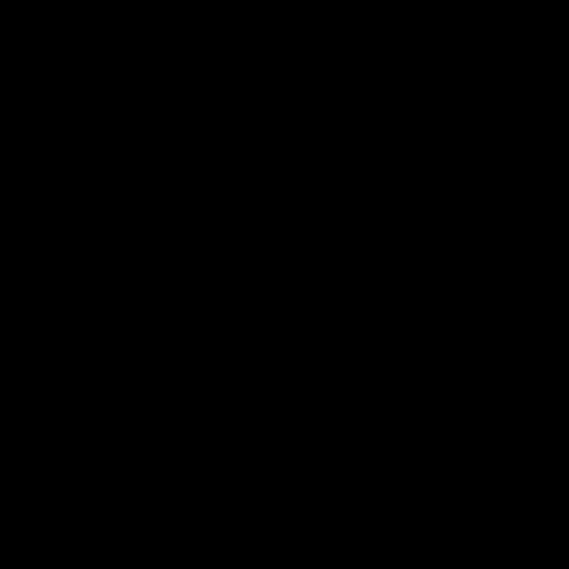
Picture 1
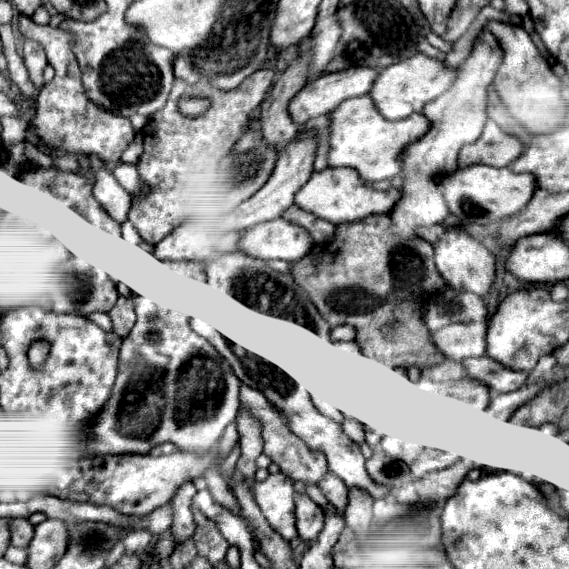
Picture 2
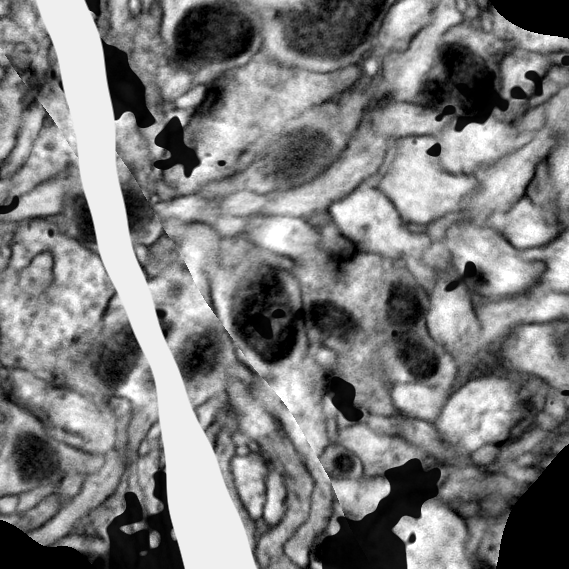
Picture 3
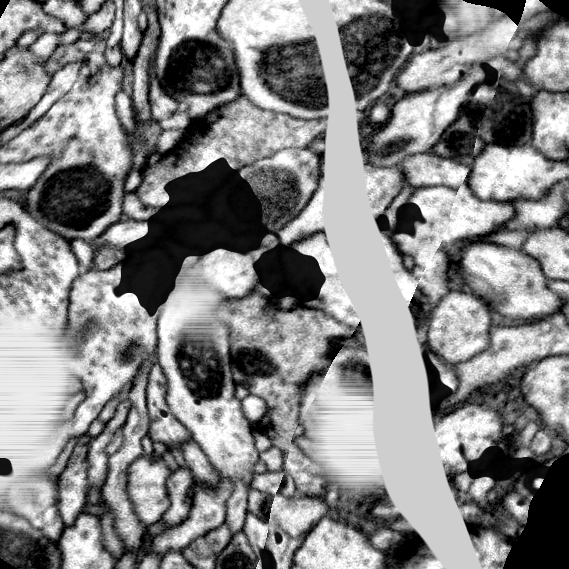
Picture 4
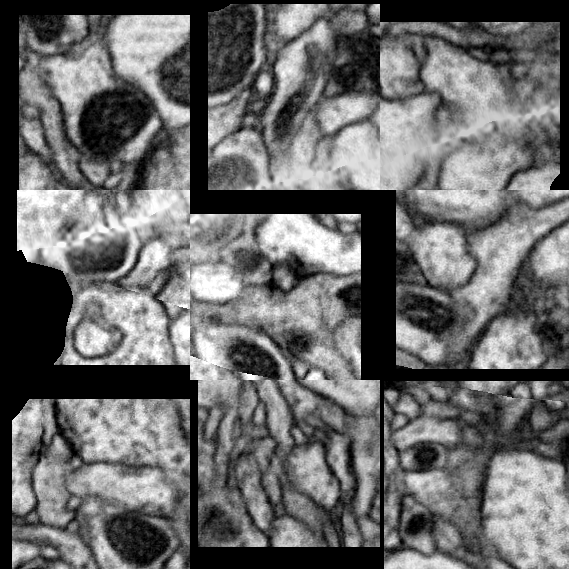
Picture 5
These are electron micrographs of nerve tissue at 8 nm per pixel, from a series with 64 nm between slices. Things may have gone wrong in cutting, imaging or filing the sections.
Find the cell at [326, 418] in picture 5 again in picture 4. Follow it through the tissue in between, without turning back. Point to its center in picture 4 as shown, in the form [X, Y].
[203, 470]

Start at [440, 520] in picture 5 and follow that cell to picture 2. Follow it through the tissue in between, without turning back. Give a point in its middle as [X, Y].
[434, 559]

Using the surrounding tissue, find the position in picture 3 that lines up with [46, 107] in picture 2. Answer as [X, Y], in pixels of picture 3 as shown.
[119, 33]

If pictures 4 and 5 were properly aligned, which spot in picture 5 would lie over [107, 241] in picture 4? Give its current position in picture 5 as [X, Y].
[144, 268]

